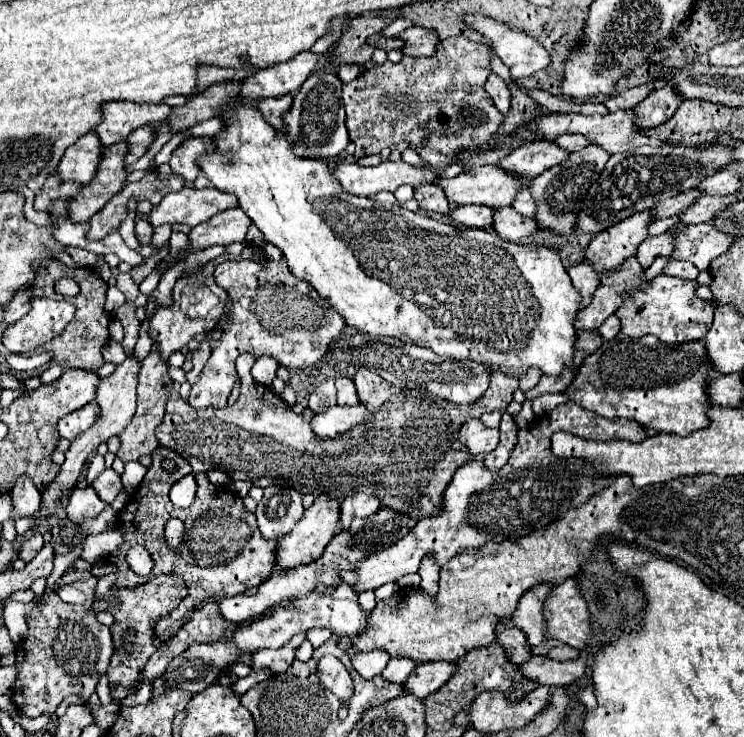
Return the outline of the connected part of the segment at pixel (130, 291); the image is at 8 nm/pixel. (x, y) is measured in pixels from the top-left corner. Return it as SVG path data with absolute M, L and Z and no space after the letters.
M119 274L117 276L117 288L127 296L127 300L135 300L139 294L139 286L133 282L131 274Z

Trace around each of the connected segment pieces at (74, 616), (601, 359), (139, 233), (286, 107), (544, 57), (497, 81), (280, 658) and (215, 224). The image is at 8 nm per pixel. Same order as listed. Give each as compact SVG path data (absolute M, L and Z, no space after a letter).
M55 592L37 596L33 604L33 610L27 614L29 632L15 650L17 682L13 688L15 706L29 718L37 718L45 712L53 714L71 694L87 700L95 692L113 656L111 630L101 624L91 610L65 604Z
M617 336L611 342L605 342L599 350L589 354L565 394L571 402L579 404L585 410L591 410L599 416L605 416L609 420L613 418L629 418L639 422L641 426L649 426L657 432L669 432L677 436L689 436L695 430L707 428L707 380L713 372L711 362L707 358L705 346L701 342L685 342L685 344L663 344L655 336L643 336L643 338L627 338Z
M135 218L135 236L137 236L139 244L149 244L151 236L153 236L153 226L149 226L147 220Z
M279 96L279 98L271 98L271 100L259 100L257 108L263 112L265 120L275 128L275 130L283 130L283 114L287 114L291 110L291 100L293 96Z
M469 14L469 16L463 16L461 22L463 22L463 24L469 24L471 28L475 28L475 32L483 34L483 36L491 42L493 52L501 58L501 62L503 62L505 66L509 66L513 80L533 76L535 72L545 70L545 68L551 64L551 56L549 56L549 52L543 48L543 44L539 44L533 36L525 34L523 30L517 30L517 28L505 24L505 22L487 18L487 16L483 16L483 14Z
M491 74L489 80L485 82L485 90L493 98L495 108L505 116L509 112L509 106L511 106L511 90L509 90L509 86L497 74Z
M297 634L283 648L255 652L253 654L253 662L251 662L251 670L263 670L265 668L271 674L285 672L291 666L291 662L295 660L295 650L299 648L299 644L303 640L305 640L305 634Z
M241 208L219 212L215 218L209 218L207 222L191 228L189 246L183 252L179 252L173 260L159 262L157 270L161 270L161 274L165 274L175 262L185 260L189 254L193 254L197 250L205 250L213 244L227 246L233 242L245 242L249 226L251 226L251 218L245 212L241 212Z

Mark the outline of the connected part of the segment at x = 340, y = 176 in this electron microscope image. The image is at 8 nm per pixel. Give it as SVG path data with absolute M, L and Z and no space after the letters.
M403 160L399 162L381 162L373 168L363 168L355 162L345 162L337 170L333 170L333 176L341 182L345 192L357 194L357 196L369 196L377 194L381 190L395 192L399 186L409 184L417 188L423 182L433 182L443 168L431 166L425 162L425 168L415 168Z

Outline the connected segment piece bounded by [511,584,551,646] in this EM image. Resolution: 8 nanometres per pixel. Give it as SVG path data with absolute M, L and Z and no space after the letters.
M535 584L535 588L529 588L521 596L517 610L511 616L511 624L523 630L529 644L533 646L543 644L543 600L549 588L549 584Z

